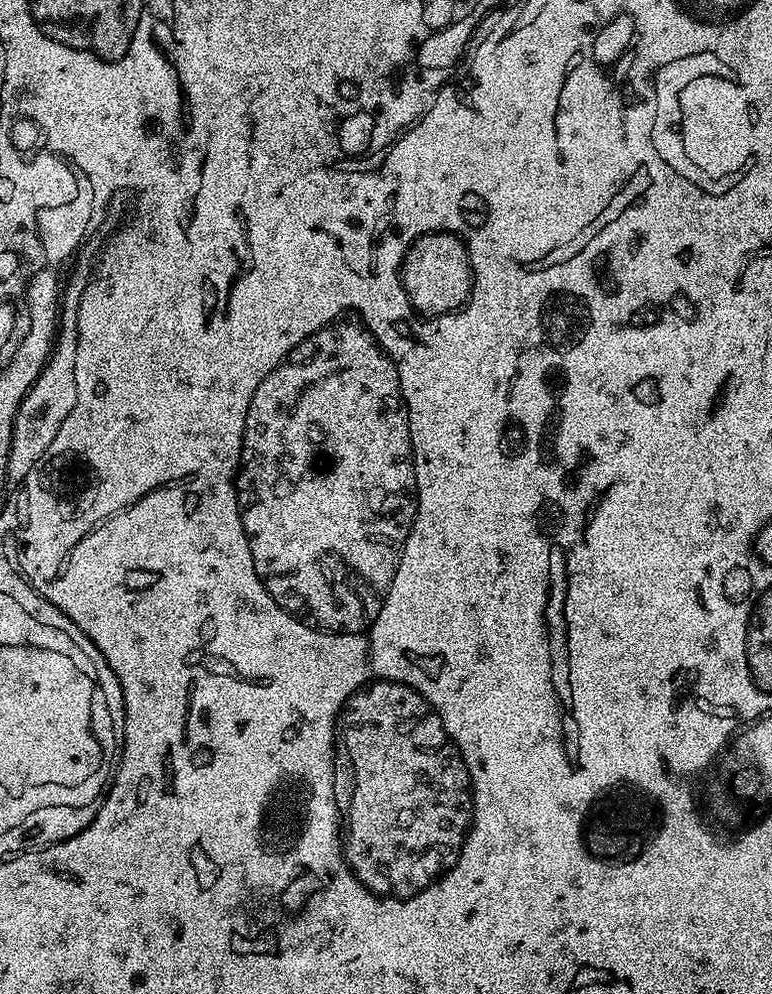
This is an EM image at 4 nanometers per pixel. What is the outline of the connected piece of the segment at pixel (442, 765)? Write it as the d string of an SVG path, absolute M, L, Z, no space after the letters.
M368 676L368 680L360 680L360 684L356 684L354 695L360 699L360 820L356 820L356 828L352 828L352 820L332 818L332 824L336 824L336 852L340 852L340 864L344 864L344 872L348 872L348 876L352 876L352 880L356 880L356 884L360 884L360 888L364 888L364 892L372 896L372 900L392 900L392 904L412 904L416 896L424 896L424 892L432 892L432 888L440 888L440 884L444 884L444 880L448 880L448 876L452 876L452 872L460 868L460 856L464 856L464 848L468 848L468 840L472 840L472 832L476 832L476 776L472 776L472 764L468 764L468 756L464 756L464 748L460 748L460 740L456 740L452 732L448 732L448 724L444 724L444 716L440 716L440 708L436 708L436 704L432 704L432 700L428 700L428 696L424 696L424 692L416 688L416 684L408 684L408 680L400 680L400 676Z

